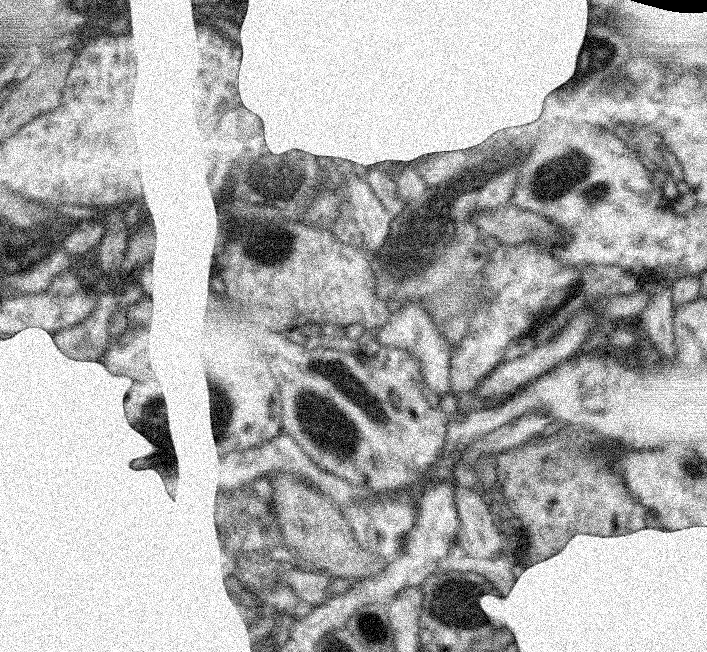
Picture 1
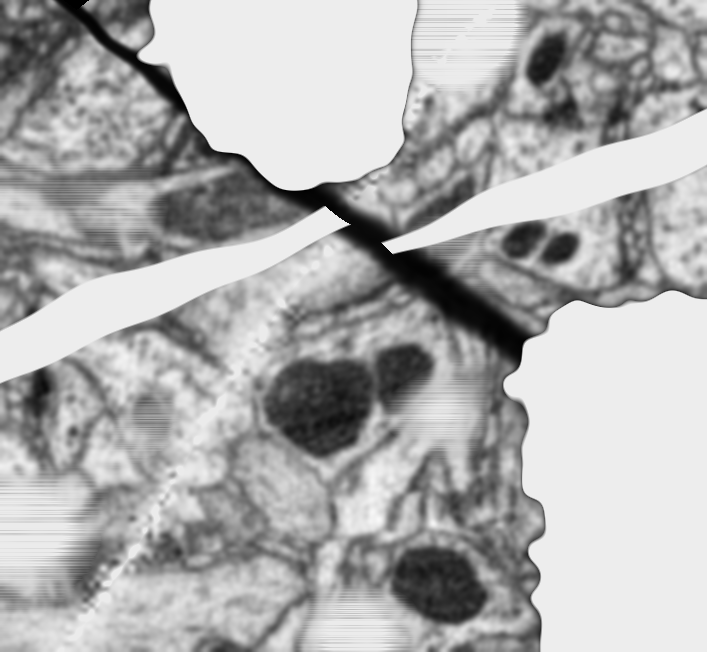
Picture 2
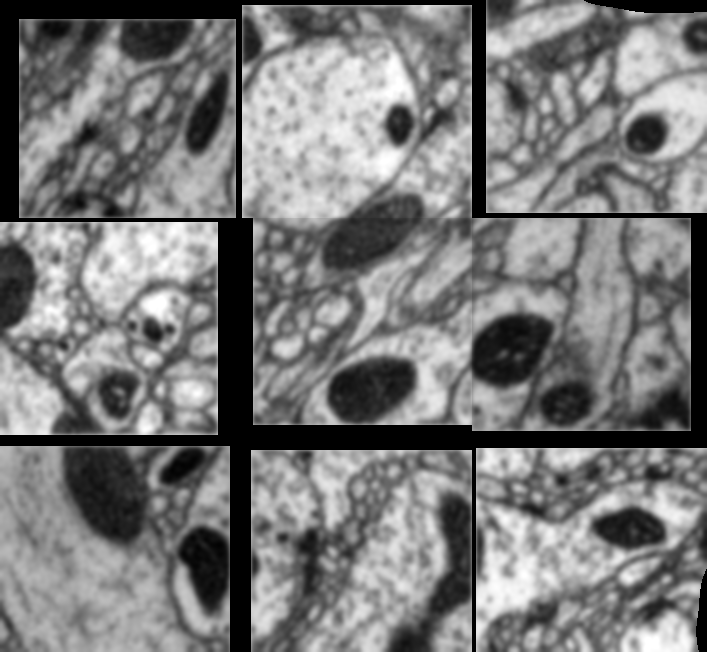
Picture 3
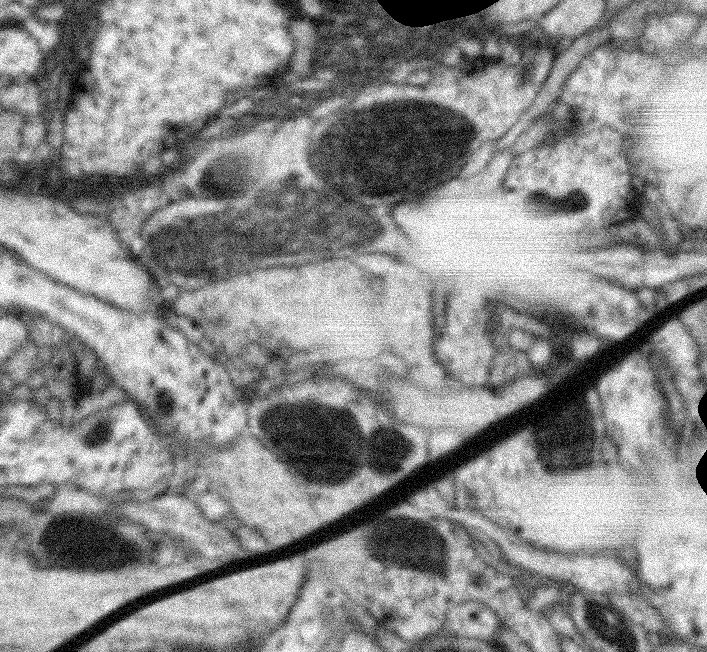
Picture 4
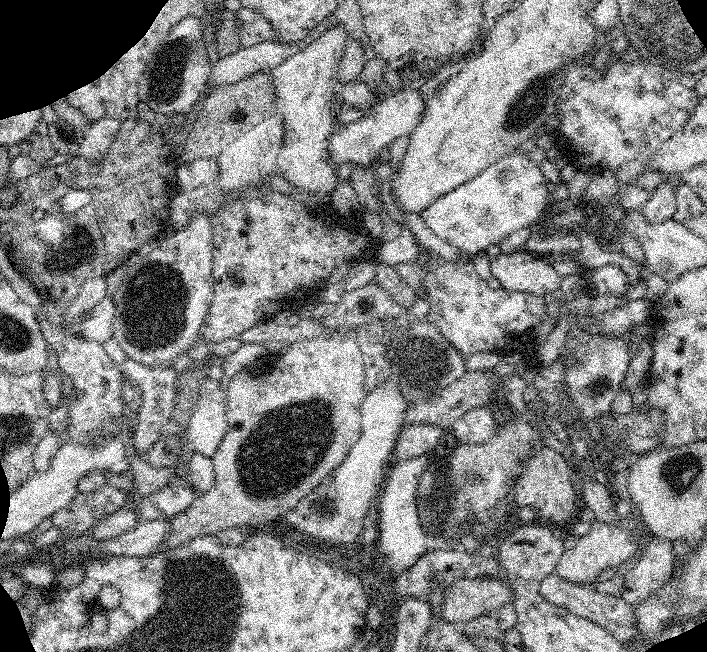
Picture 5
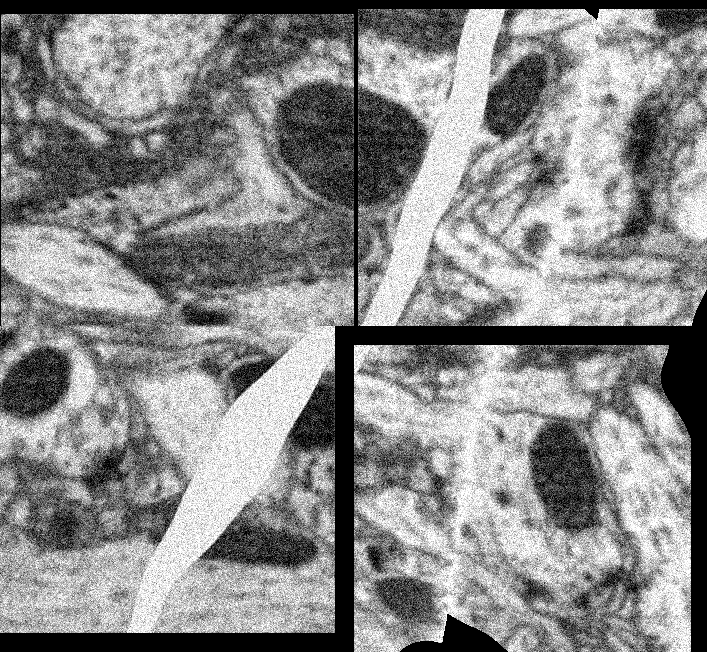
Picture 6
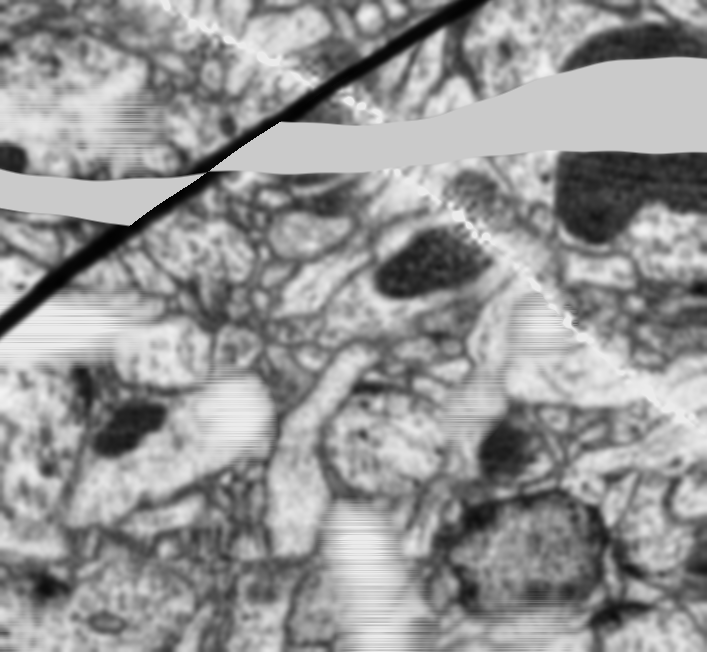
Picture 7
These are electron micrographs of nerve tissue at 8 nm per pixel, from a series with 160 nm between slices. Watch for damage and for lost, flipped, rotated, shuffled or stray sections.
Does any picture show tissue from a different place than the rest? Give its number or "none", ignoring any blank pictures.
3

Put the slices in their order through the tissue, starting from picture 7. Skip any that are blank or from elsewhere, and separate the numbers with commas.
7, 5, 1, 2, 4, 6

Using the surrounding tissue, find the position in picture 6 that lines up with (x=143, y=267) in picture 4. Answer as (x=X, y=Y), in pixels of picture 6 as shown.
(x=117, y=273)

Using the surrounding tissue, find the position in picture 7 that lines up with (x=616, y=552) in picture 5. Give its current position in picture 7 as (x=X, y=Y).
(x=254, y=26)

